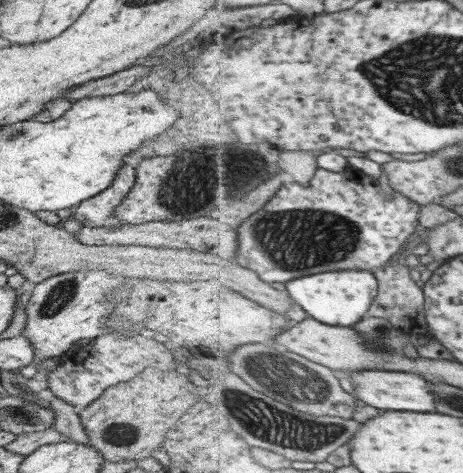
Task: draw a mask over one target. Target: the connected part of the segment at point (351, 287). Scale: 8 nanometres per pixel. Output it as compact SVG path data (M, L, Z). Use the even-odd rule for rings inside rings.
M348 269L303 276L285 284L292 300L311 317L335 326L353 326L368 316L371 305L378 299L379 285L374 270Z

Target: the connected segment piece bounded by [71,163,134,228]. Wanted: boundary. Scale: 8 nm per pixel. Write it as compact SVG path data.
M123 163L115 173L109 186L95 196L81 201L72 209L71 218L89 227L125 226L122 221L113 220L112 212L133 186L134 168Z

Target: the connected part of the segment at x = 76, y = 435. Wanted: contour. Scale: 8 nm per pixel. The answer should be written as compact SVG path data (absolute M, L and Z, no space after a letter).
M55 396L48 403L49 408L54 414L52 427L57 432L60 432L60 434L66 436L67 441L77 442L83 445L87 444L87 435L82 427L79 416L73 412L72 406Z

